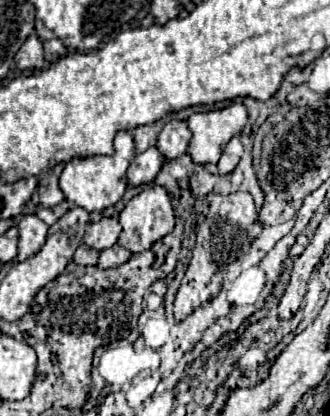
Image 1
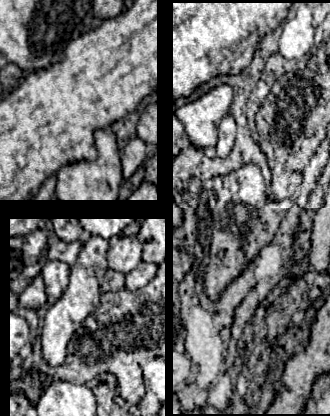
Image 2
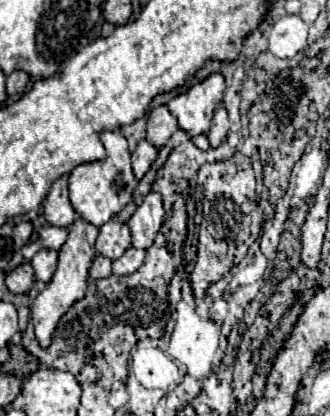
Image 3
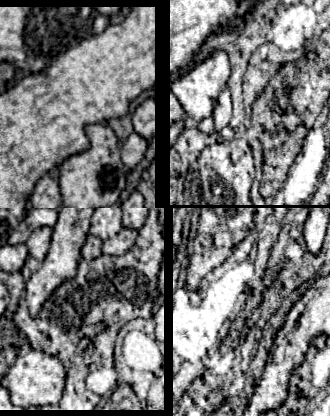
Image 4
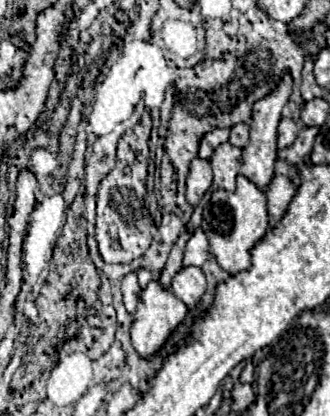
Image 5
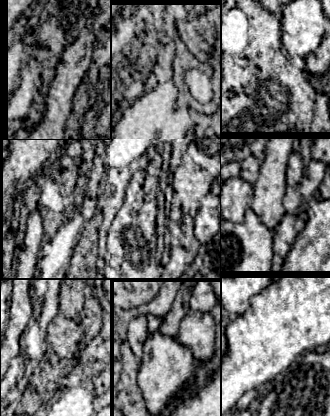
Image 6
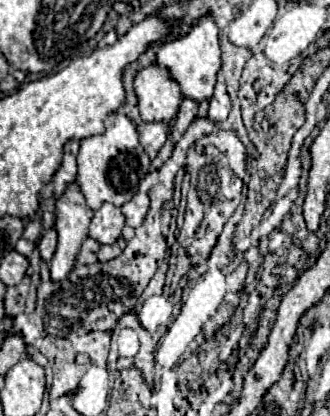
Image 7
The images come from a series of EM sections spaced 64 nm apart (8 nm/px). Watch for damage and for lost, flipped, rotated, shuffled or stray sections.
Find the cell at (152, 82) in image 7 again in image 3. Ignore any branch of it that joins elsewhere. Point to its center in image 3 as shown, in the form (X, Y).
(161, 125)

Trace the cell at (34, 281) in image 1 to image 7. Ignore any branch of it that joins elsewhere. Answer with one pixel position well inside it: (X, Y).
(72, 215)

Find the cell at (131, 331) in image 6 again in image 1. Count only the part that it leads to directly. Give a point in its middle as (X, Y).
(232, 155)

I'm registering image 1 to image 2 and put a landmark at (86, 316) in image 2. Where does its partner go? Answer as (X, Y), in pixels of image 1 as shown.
(48, 277)

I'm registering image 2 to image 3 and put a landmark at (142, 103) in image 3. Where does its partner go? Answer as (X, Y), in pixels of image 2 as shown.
(133, 95)

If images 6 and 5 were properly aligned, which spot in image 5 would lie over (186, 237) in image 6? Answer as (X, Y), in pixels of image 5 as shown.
(181, 201)

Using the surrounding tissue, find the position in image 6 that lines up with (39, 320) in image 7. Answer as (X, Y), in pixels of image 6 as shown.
(297, 99)

